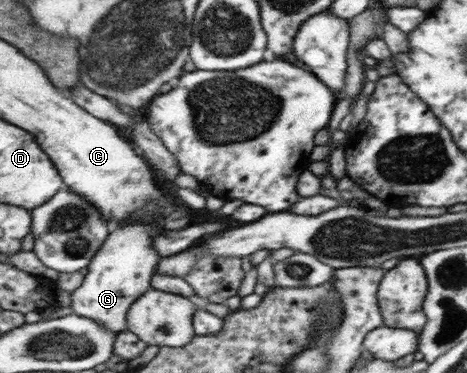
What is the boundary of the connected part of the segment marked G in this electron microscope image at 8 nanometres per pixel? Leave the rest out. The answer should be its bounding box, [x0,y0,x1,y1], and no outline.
[71,220,160,334]

